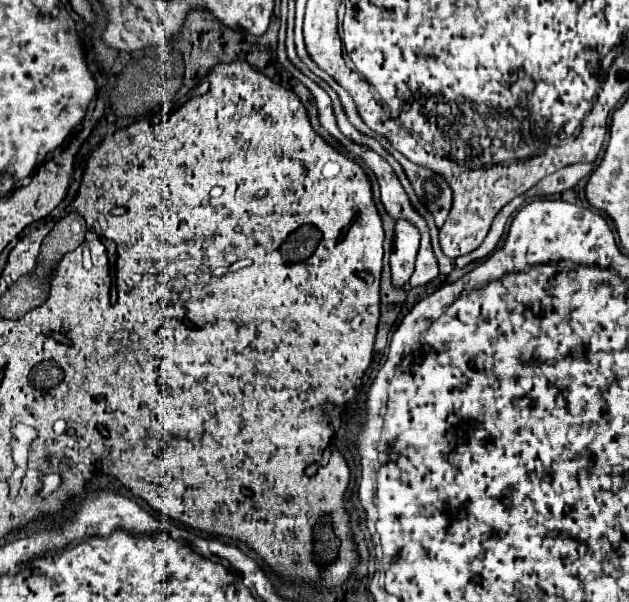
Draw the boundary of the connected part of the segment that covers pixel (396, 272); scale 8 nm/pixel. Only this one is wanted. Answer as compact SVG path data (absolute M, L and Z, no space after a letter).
M398 220L394 250L390 254L390 268L392 268L394 284L404 286L410 280L414 272L414 260L416 260L418 248L420 248L420 230L408 220Z

